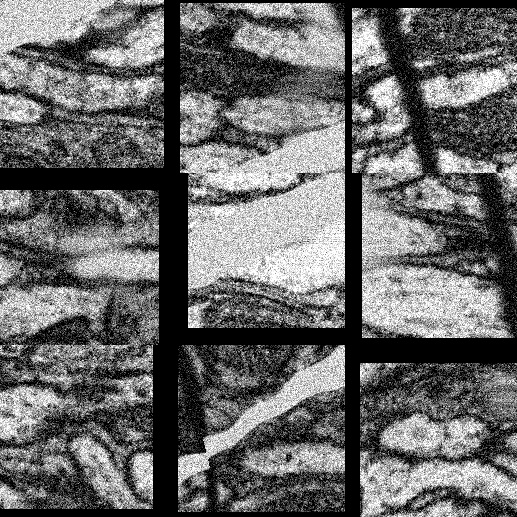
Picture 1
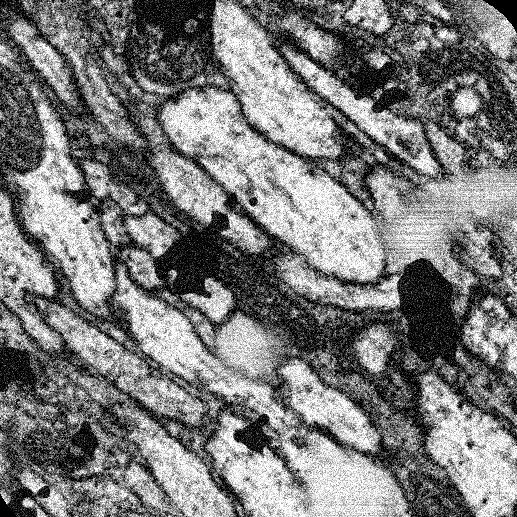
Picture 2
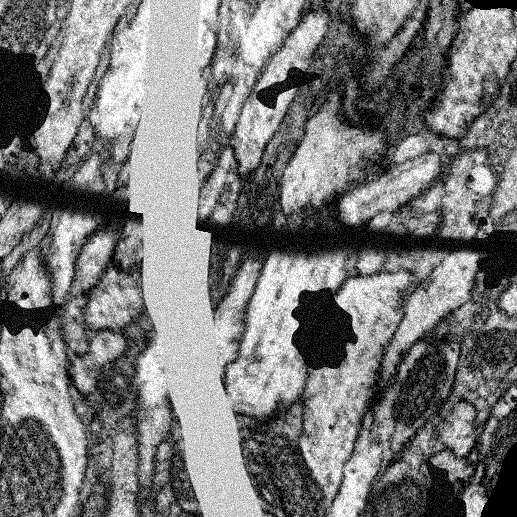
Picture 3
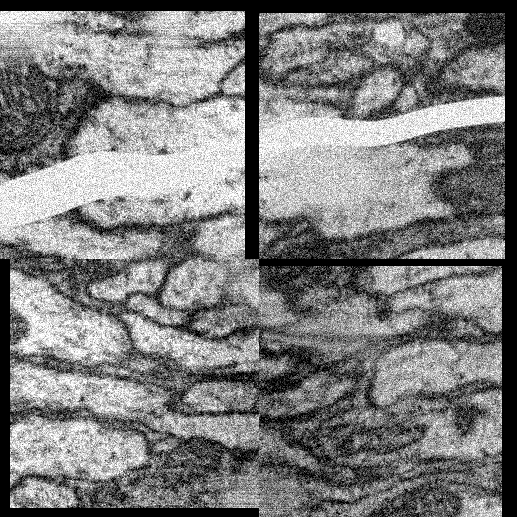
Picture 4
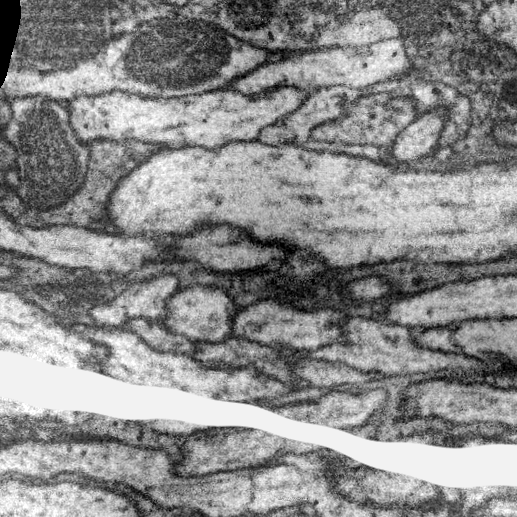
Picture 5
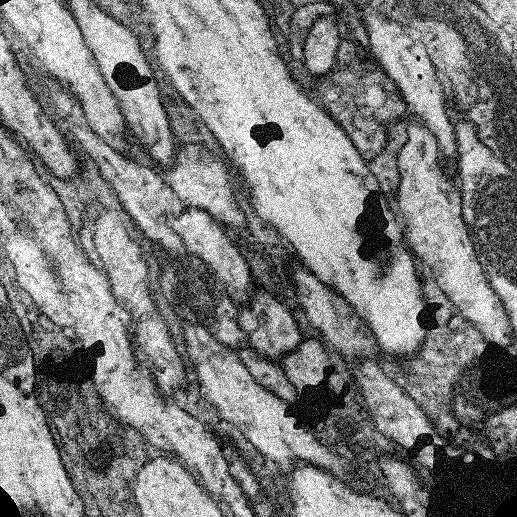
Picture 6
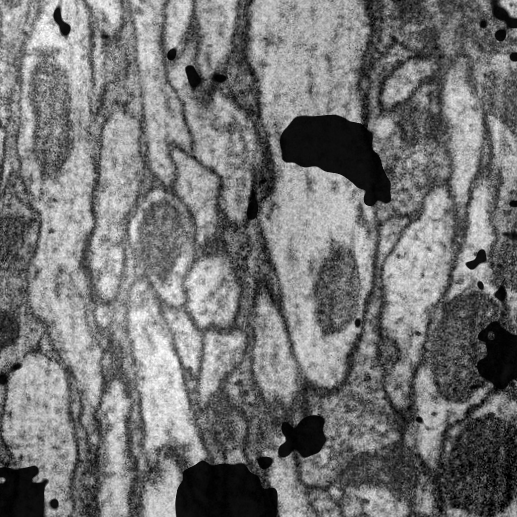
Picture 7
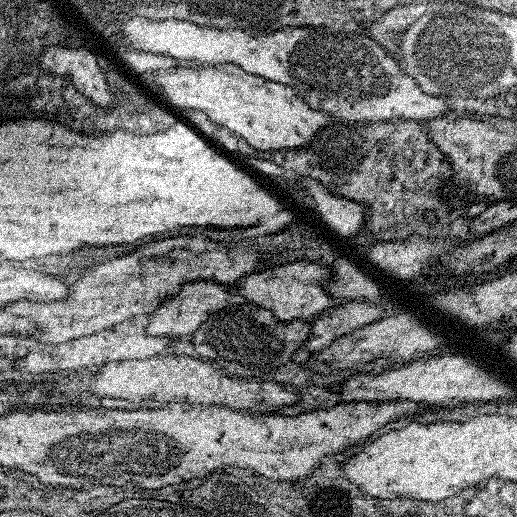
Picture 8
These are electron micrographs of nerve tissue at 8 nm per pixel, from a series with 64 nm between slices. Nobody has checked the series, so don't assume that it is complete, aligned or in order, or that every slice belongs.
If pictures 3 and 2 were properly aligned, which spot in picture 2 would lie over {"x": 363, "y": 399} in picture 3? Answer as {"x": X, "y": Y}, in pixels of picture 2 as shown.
{"x": 291, "y": 67}

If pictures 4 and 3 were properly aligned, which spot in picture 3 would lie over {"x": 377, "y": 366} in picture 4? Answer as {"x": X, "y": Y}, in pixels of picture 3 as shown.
{"x": 128, "y": 120}

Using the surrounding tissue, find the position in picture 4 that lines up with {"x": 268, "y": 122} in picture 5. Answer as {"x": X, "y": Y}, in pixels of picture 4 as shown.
{"x": 233, "y": 69}

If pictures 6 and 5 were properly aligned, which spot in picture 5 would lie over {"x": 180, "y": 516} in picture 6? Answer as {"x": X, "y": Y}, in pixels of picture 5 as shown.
{"x": 87, "y": 513}

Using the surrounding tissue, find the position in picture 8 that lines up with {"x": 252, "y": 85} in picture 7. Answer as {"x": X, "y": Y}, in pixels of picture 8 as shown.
{"x": 93, "y": 251}

